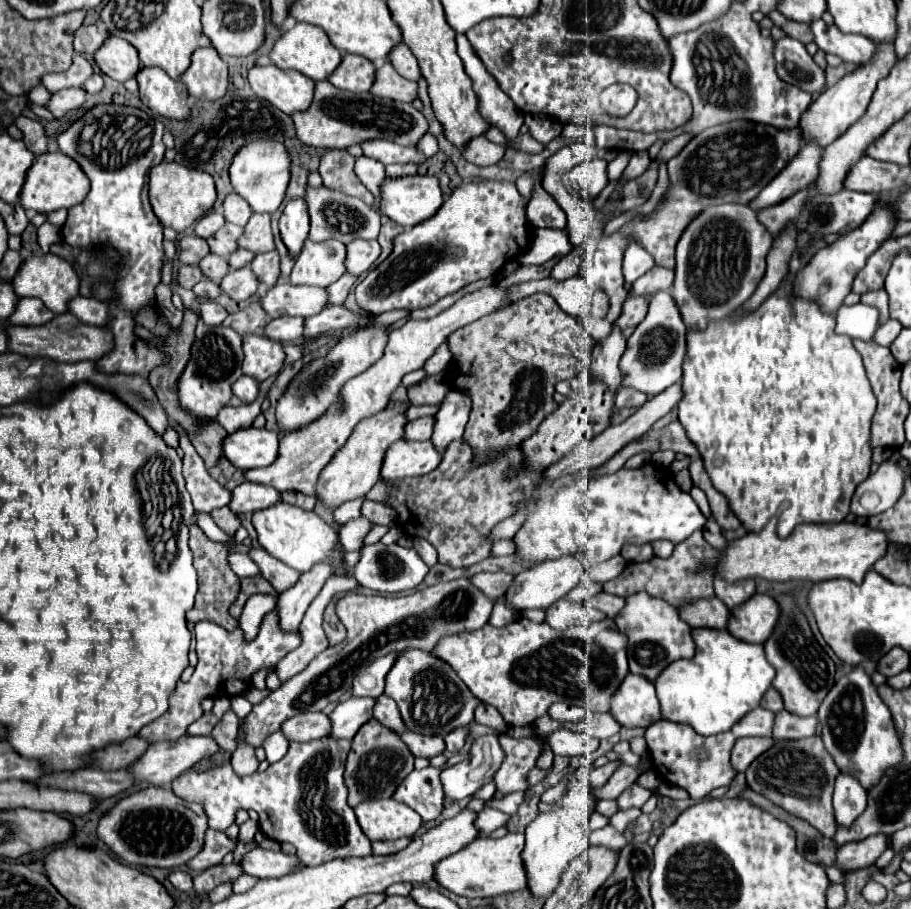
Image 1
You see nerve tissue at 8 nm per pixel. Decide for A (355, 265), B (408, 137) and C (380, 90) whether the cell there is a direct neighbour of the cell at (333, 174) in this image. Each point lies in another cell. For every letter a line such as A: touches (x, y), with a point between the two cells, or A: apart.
A: apart
B: touches (337, 148)
C: apart

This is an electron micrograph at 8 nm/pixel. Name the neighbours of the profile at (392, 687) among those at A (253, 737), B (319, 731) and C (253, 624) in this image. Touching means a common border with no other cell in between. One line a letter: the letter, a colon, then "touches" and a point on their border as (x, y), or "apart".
A: touches (417, 649)
B: apart
C: apart

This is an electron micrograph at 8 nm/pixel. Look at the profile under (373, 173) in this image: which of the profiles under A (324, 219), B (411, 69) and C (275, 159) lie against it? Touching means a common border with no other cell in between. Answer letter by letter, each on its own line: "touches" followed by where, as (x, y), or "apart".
A: touches (376, 210)
B: apart
C: apart

